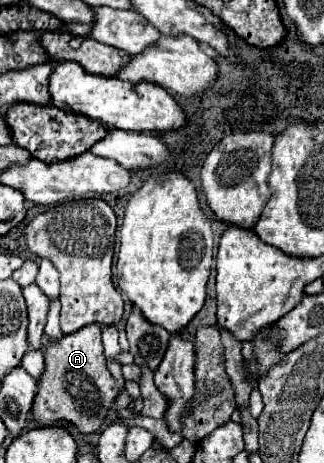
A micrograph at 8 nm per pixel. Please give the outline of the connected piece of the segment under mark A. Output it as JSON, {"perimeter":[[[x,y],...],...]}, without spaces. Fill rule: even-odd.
{"perimeter":[[[89,324],[87,328],[79,328],[79,332],[61,336],[55,342],[45,342],[43,352],[45,370],[37,380],[37,394],[31,406],[33,420],[43,426],[57,420],[67,420],[83,434],[99,430],[107,410],[113,406],[113,398],[117,396],[115,380],[105,366],[101,326]]]}

